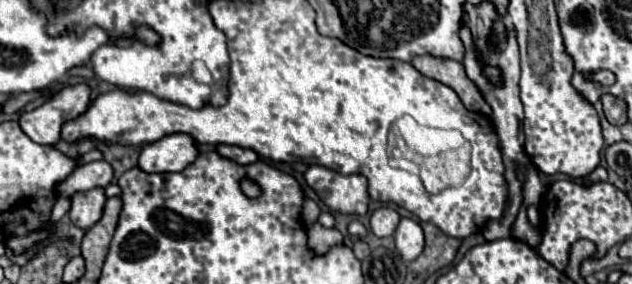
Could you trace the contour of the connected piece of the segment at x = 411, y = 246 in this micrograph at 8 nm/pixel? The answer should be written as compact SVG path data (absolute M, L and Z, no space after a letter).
M401 218L395 230L395 244L405 262L415 260L423 252L423 230L411 218Z

